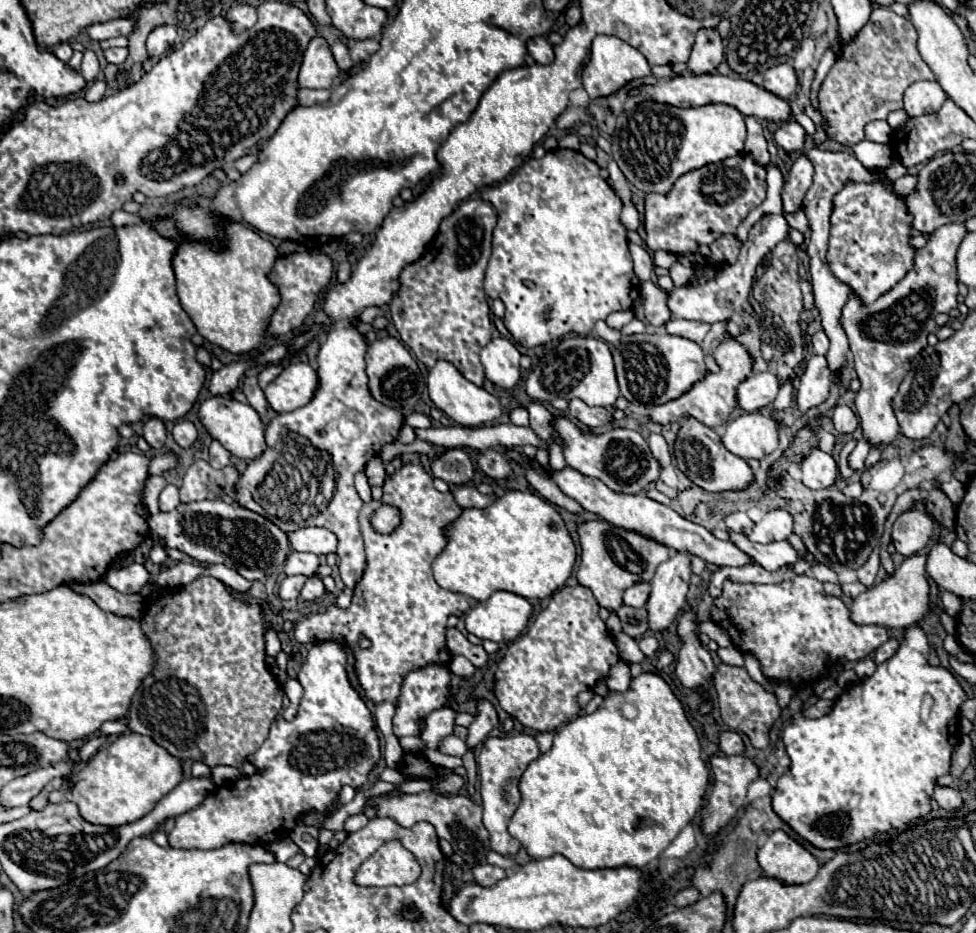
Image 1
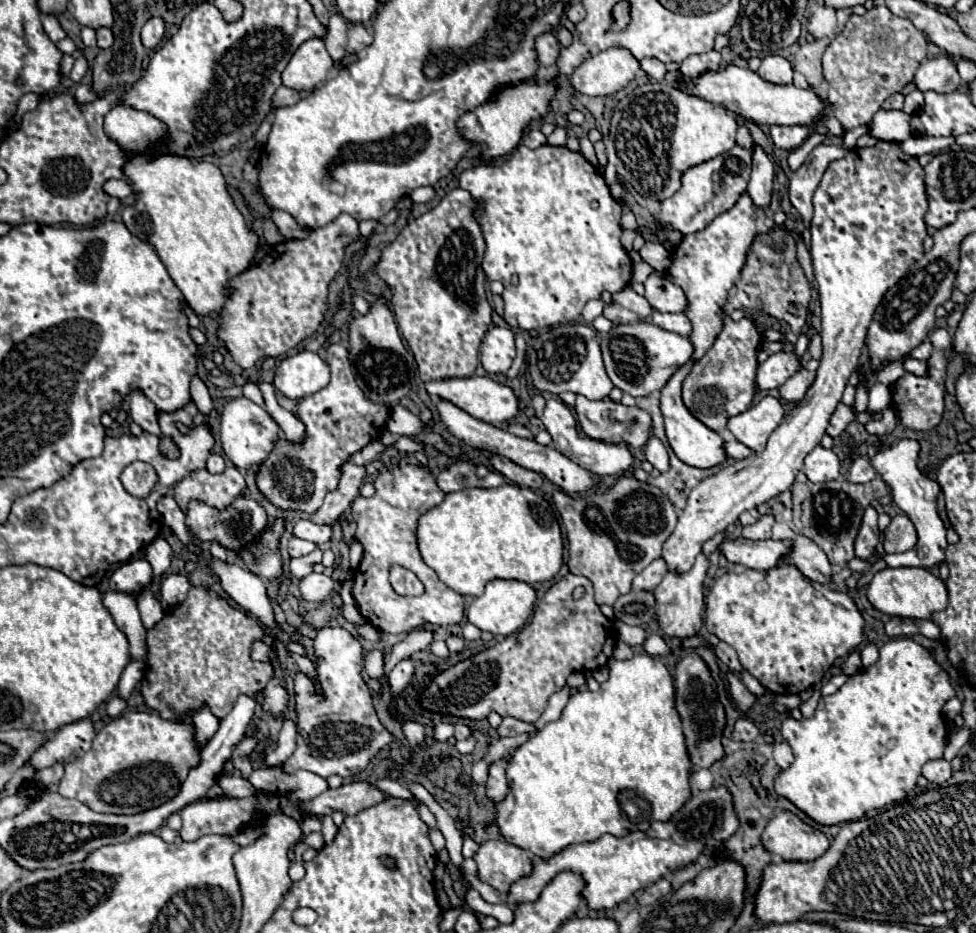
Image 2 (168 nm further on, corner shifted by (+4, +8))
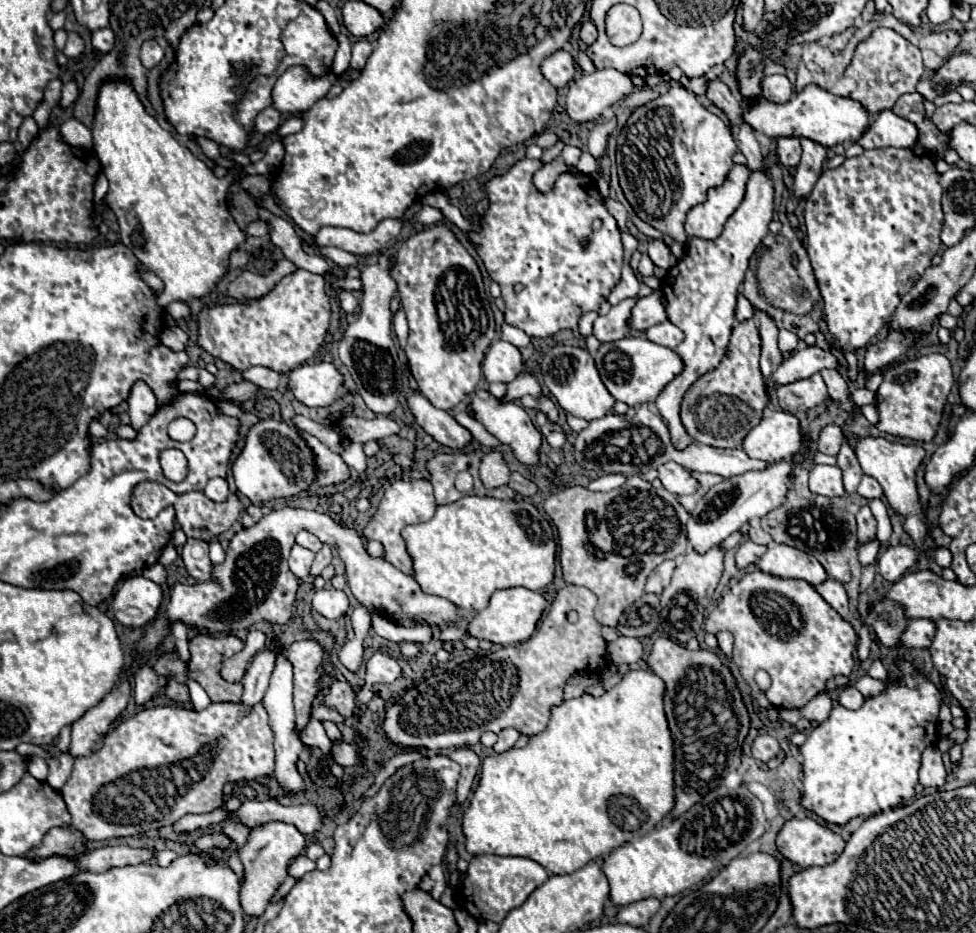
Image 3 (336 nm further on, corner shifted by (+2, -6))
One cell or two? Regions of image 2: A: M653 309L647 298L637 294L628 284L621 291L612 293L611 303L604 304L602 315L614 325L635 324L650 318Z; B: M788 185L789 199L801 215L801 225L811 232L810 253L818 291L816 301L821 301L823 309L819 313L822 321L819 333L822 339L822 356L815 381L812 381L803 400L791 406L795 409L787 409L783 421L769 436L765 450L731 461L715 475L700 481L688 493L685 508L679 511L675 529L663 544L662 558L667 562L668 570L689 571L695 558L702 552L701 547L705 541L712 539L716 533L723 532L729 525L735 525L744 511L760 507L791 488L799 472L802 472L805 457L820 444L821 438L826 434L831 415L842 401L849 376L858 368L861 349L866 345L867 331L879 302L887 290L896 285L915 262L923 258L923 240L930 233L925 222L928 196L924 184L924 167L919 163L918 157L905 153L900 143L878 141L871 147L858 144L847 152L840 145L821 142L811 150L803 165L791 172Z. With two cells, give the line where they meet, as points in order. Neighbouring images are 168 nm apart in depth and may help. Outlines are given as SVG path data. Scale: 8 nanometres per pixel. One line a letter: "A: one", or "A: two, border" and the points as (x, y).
A: one
B: two, border (848, 152), (833, 160), (822, 173), (811, 195), (812, 216), (809, 228)

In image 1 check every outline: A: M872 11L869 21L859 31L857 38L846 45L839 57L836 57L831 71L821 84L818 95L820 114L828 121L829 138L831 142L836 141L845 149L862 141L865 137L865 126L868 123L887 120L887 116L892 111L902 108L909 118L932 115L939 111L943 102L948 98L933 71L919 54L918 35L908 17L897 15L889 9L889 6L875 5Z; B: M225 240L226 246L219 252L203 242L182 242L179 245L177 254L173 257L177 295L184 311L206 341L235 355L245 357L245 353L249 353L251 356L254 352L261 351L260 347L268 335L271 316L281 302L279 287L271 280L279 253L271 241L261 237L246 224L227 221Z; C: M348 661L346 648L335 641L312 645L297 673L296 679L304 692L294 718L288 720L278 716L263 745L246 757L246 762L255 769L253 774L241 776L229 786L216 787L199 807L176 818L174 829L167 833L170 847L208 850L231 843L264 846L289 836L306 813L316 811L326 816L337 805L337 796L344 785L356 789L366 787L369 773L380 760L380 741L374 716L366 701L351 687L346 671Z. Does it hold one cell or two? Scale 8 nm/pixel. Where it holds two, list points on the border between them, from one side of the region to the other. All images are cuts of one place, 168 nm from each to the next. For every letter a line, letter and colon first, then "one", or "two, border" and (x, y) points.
A: two, border (935, 80), (924, 79), (913, 82), (903, 92), (901, 97), (902, 107)
B: one
C: one

